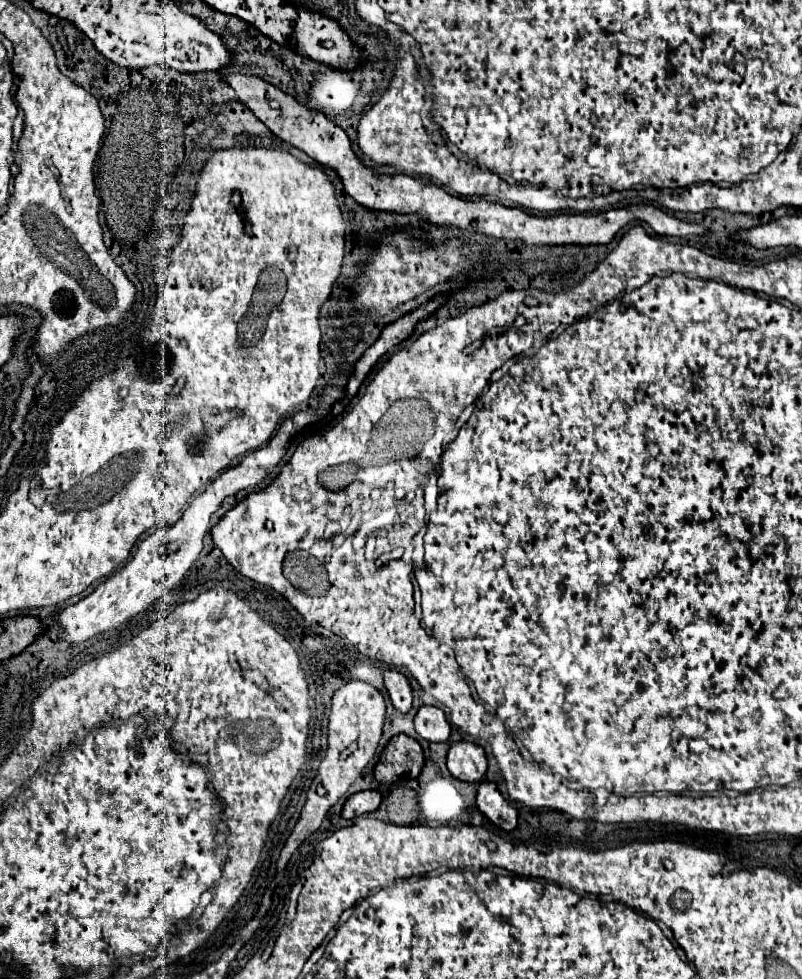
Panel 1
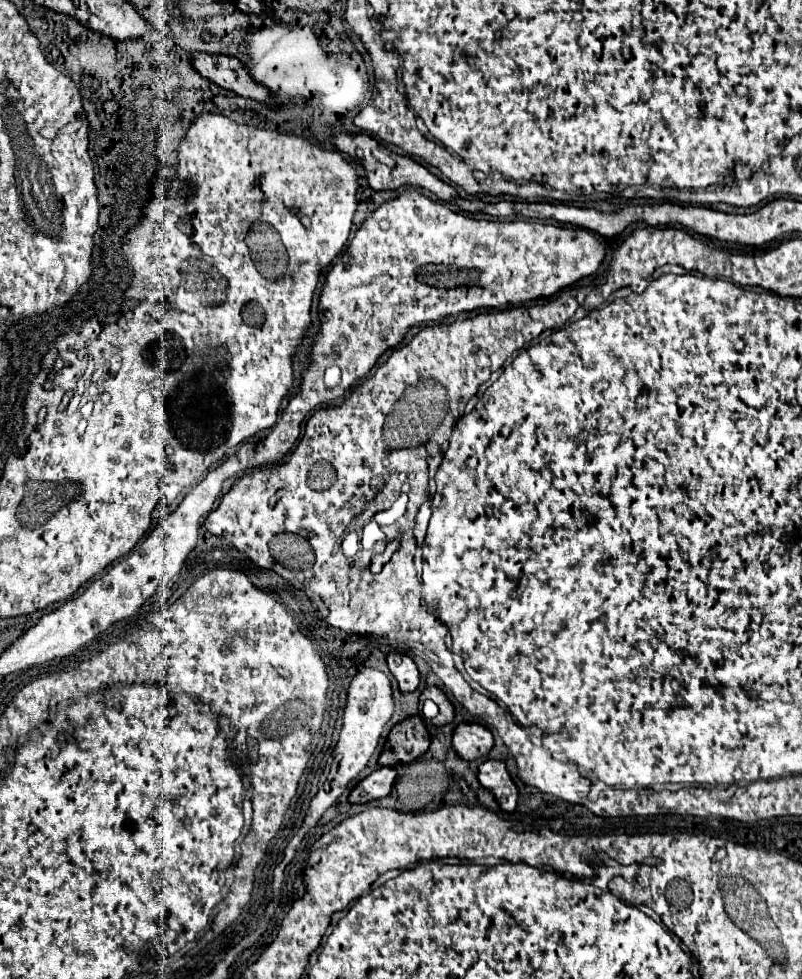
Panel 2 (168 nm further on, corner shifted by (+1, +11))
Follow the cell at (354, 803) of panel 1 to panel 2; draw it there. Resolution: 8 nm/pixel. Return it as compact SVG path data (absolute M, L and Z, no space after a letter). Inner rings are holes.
M381 767L377 771L373 771L369 777L365 777L363 781L359 781L353 787L353 791L349 793L349 801L351 803L367 803L373 799L387 797L395 777L397 777L397 771L391 767Z

